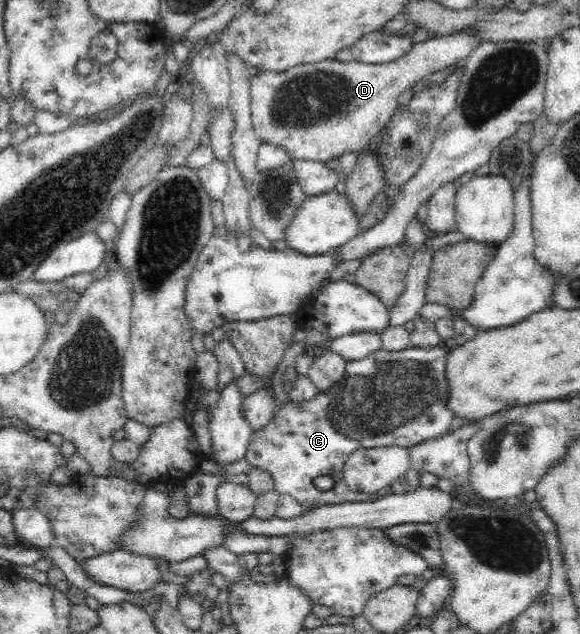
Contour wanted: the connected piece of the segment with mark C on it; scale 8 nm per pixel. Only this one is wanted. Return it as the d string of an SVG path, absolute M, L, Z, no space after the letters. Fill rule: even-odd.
M412 346L403 350L376 350L361 360L346 361L346 373L329 390L317 393L311 400L288 400L277 409L269 424L252 430L244 459L255 468L271 474L274 490L279 495L289 495L303 508L303 513L324 504L341 504L347 501L373 501L387 495L407 494L419 488L418 472L407 472L391 486L373 494L351 491L343 483L343 469L347 458L357 449L399 446L415 447L425 440L443 436L449 432L456 417L448 407L449 385L446 379L445 346ZM318 477L332 477L333 486L321 492L314 484Z

